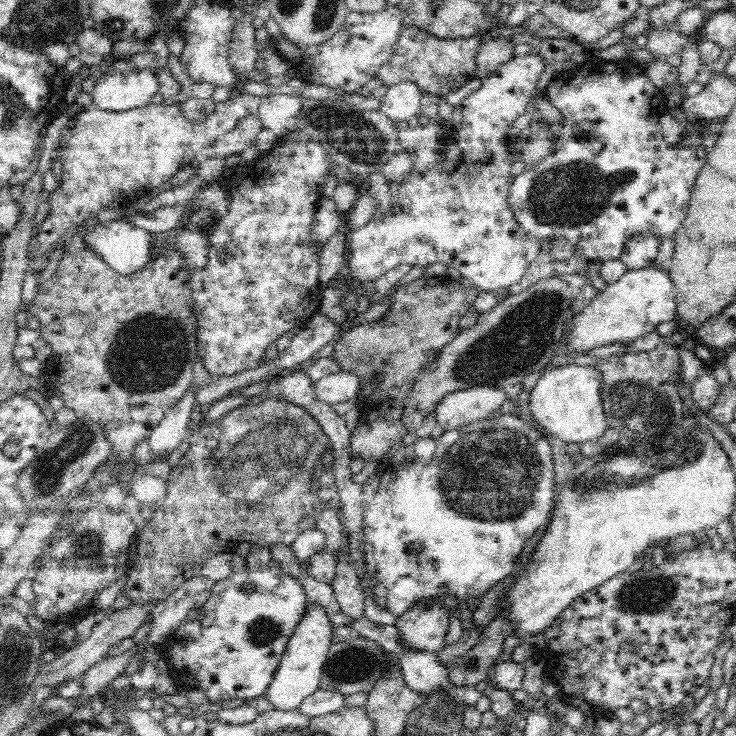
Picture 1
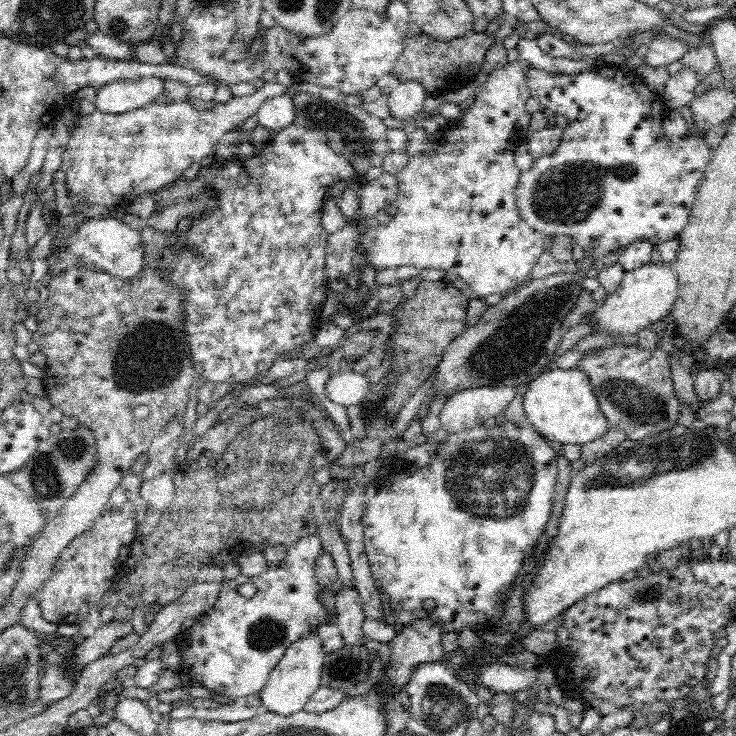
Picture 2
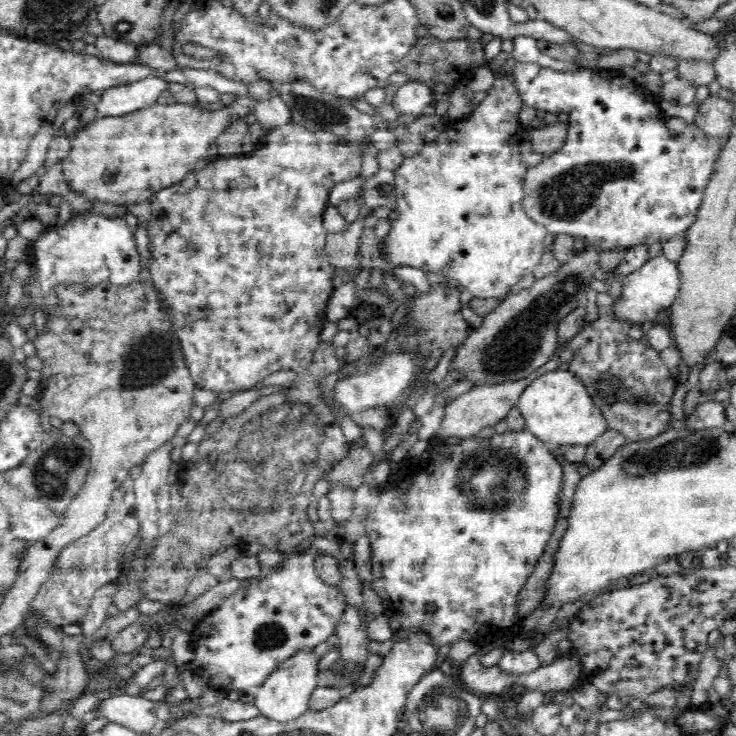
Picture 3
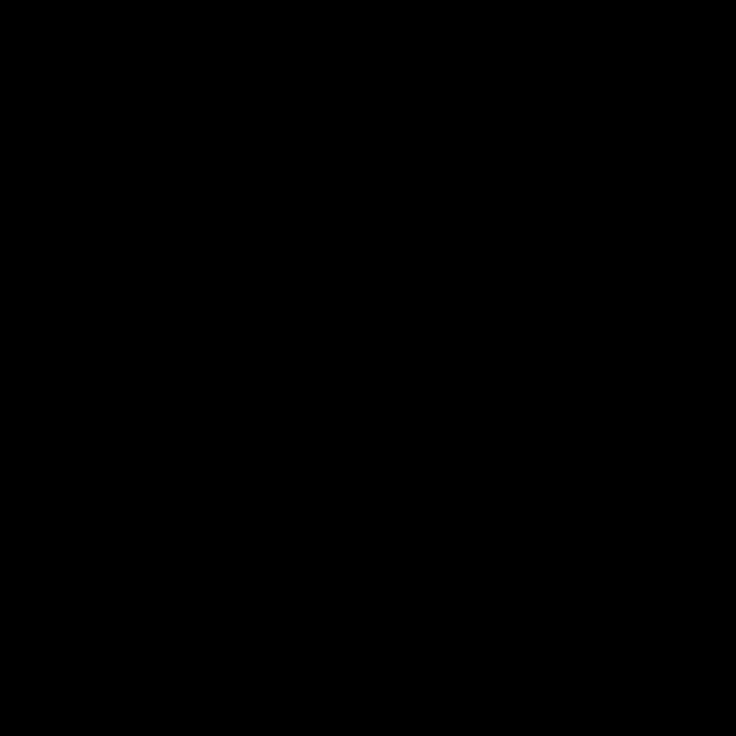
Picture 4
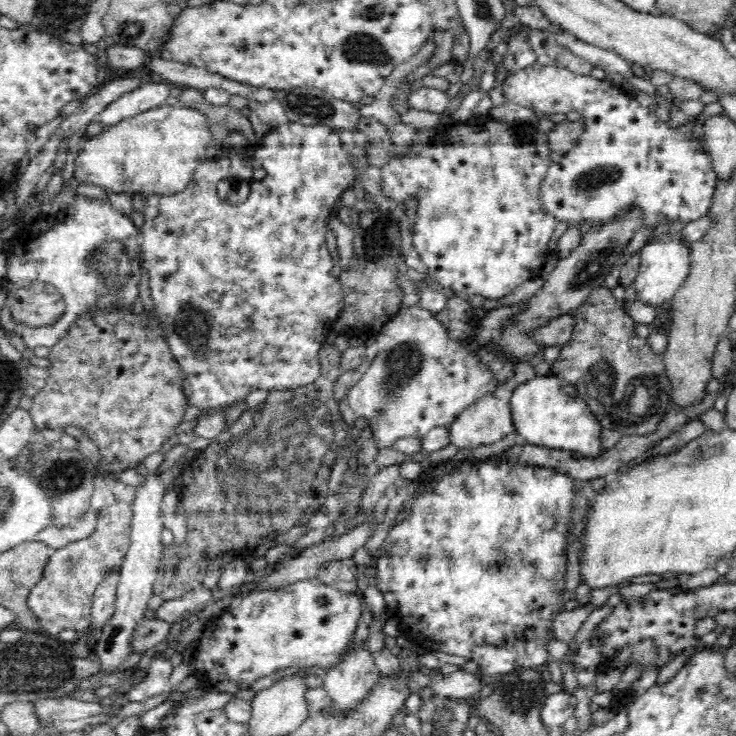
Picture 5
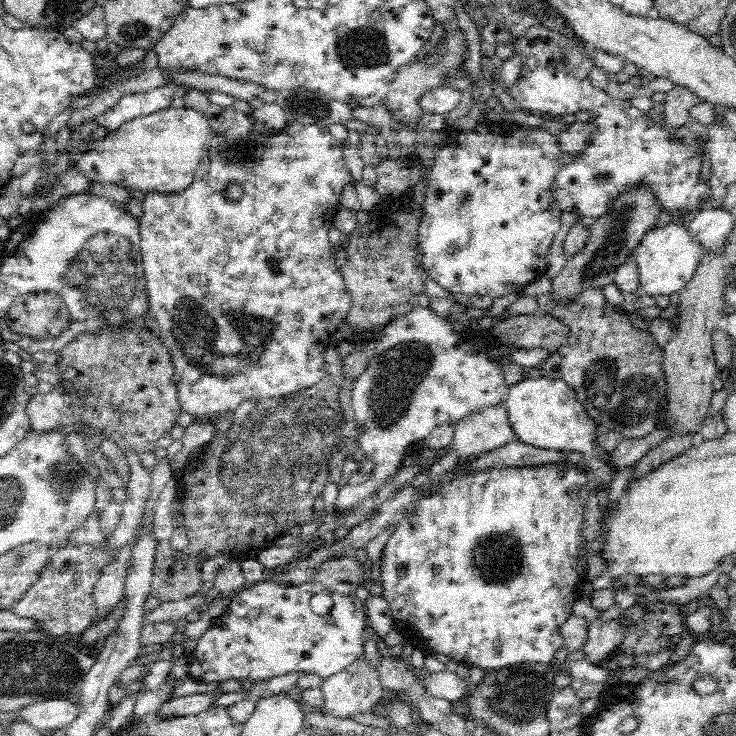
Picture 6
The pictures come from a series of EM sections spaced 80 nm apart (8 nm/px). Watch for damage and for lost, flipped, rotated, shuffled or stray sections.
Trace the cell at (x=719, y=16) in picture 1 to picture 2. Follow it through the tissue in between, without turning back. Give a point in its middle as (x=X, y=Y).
(x=730, y=40)

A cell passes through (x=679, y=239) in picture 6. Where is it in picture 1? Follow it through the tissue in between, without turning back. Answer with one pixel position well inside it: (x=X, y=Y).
(x=643, y=298)

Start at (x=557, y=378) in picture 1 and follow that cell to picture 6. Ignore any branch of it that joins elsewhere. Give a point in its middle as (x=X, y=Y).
(x=545, y=413)

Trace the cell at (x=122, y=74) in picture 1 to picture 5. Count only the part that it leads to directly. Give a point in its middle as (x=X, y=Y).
(x=150, y=95)

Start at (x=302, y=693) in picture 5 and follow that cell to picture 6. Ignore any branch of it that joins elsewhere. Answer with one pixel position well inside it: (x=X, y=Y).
(x=277, y=719)

